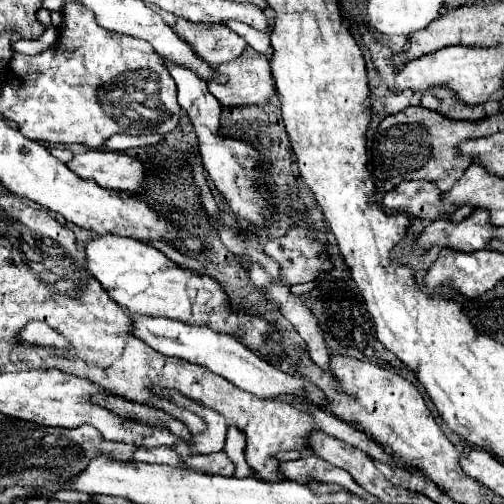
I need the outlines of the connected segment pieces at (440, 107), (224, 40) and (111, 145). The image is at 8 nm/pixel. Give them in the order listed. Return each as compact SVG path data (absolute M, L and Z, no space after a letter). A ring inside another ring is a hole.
M431 89L421 97L421 107L437 111L445 115L447 119L455 121L481 121L485 117L485 111L481 105L463 105L461 101L455 99L455 95L449 89Z
M175 19L175 31L187 41L195 55L203 57L203 61L213 67L239 57L247 47L243 37L229 31L225 25L199 25L187 19Z
M113 135L105 141L105 147L111 151L127 151L127 149L135 149L135 147L147 147L147 145L155 145L163 139L163 135L141 135L141 137L133 137L133 135Z

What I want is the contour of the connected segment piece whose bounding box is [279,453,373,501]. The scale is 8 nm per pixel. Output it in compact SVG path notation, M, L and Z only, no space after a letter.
M309 453L307 455L307 461L301 457L301 459L295 459L295 461L285 461L281 463L281 473L287 477L287 479L293 479L293 481L299 481L299 483L309 483L309 481L319 481L319 483L335 483L335 485L341 485L357 495L365 495L373 501L373 497L369 493L365 493L351 477L347 471L341 471L339 467L333 467L331 463L323 461L321 457Z

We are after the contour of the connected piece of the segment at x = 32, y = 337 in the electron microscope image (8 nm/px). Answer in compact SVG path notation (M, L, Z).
M29 321L23 329L19 329L17 345L23 349L41 347L41 349L53 349L53 351L63 351L63 353L71 351L69 341L43 321Z

